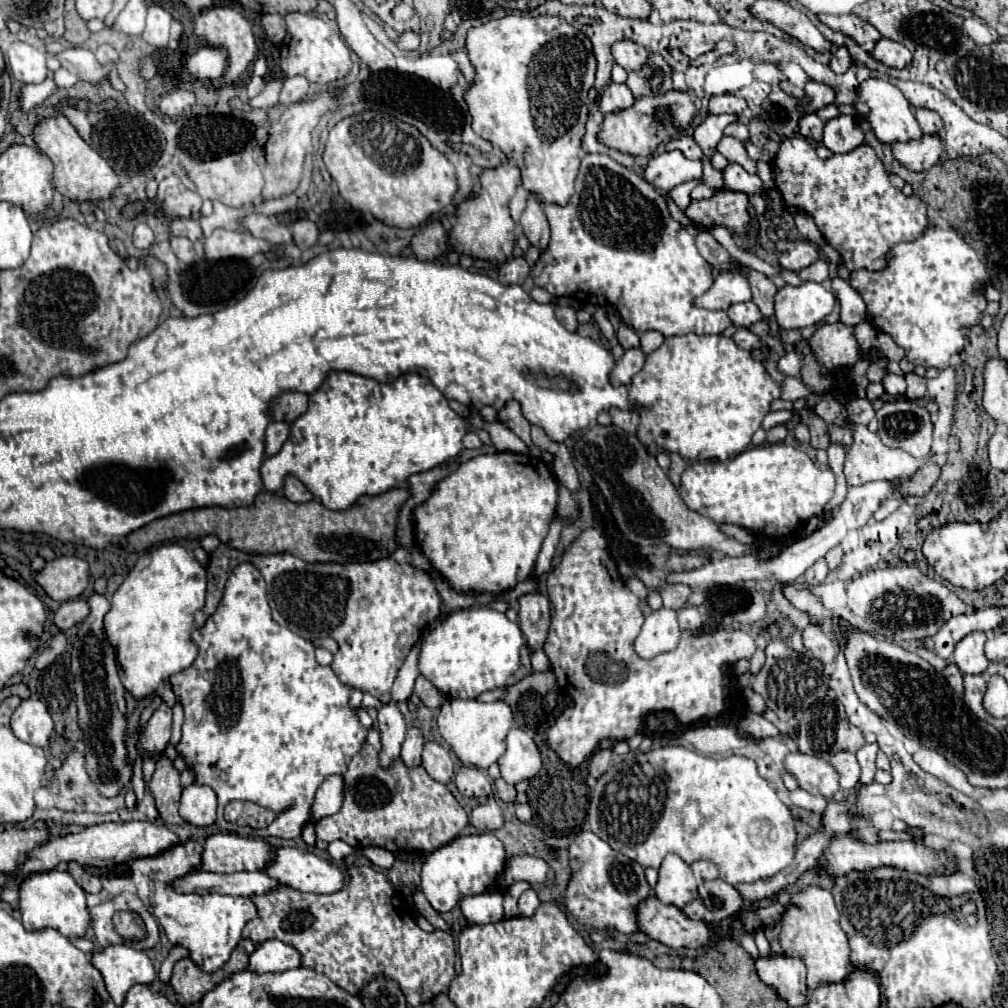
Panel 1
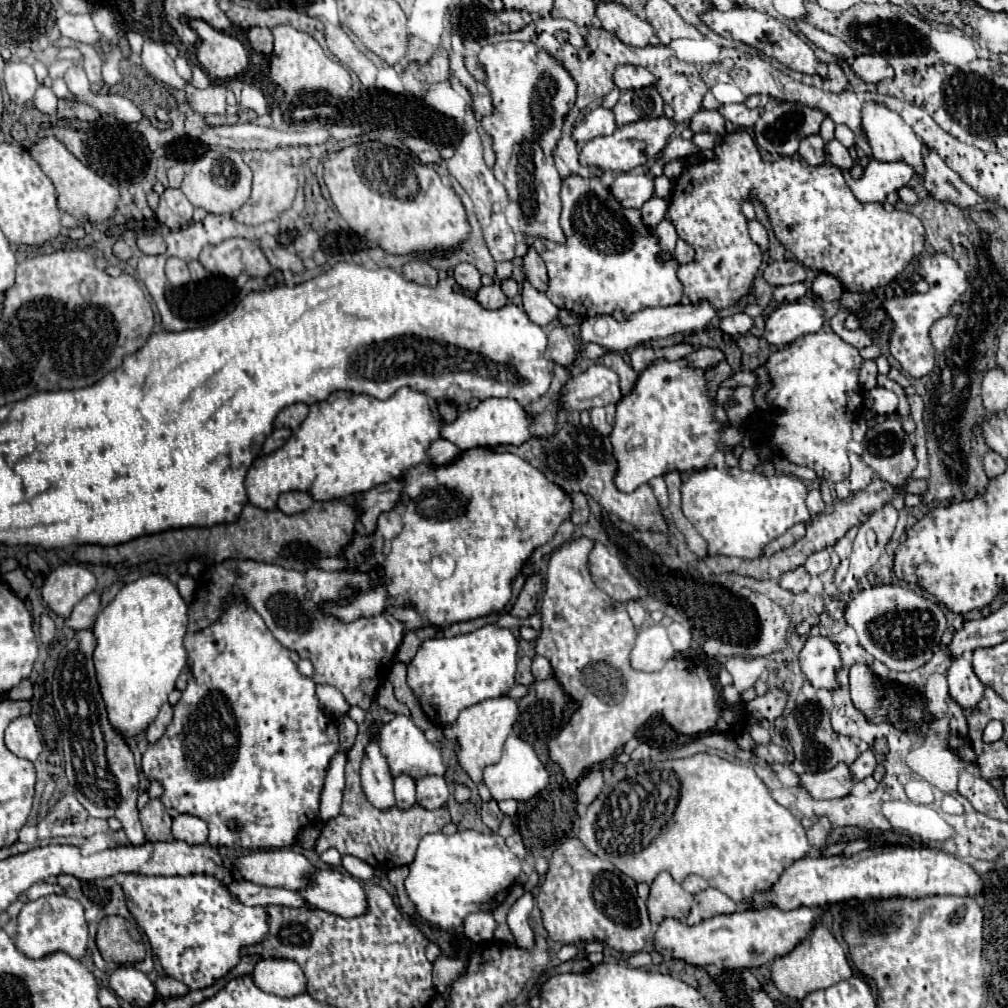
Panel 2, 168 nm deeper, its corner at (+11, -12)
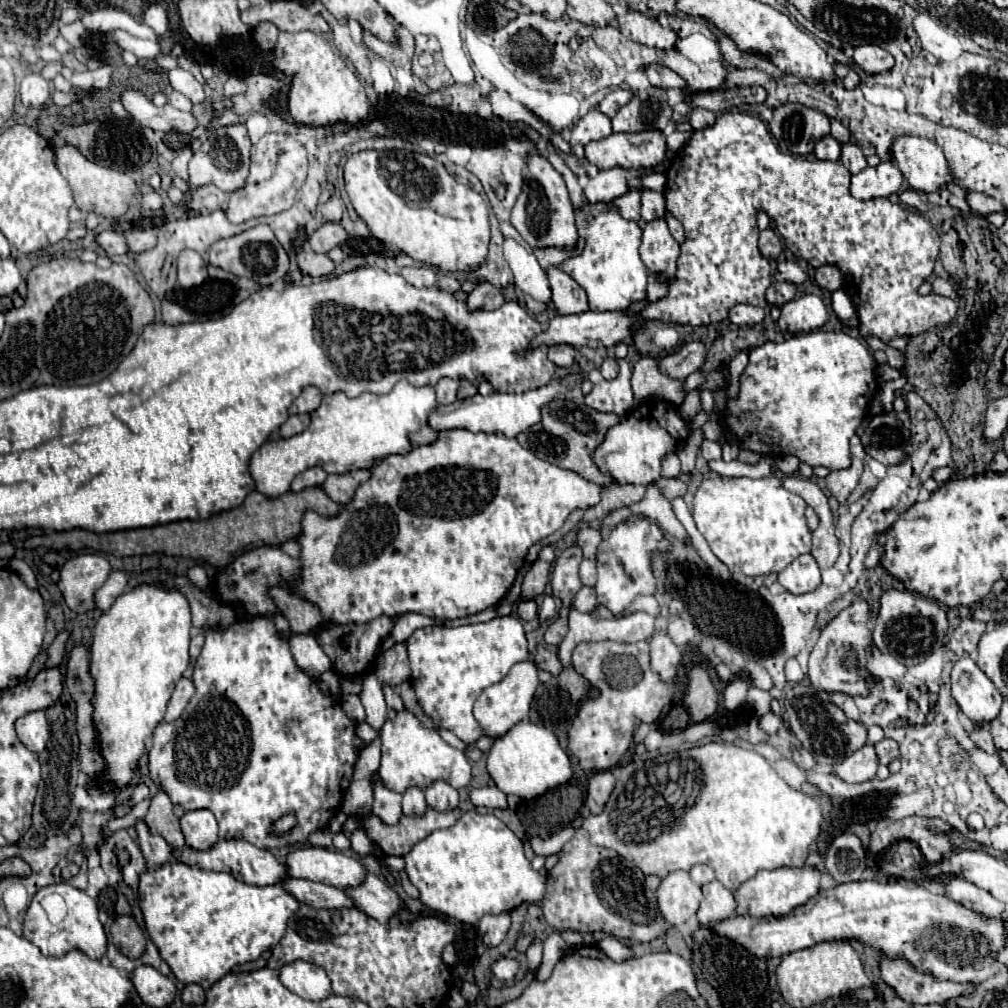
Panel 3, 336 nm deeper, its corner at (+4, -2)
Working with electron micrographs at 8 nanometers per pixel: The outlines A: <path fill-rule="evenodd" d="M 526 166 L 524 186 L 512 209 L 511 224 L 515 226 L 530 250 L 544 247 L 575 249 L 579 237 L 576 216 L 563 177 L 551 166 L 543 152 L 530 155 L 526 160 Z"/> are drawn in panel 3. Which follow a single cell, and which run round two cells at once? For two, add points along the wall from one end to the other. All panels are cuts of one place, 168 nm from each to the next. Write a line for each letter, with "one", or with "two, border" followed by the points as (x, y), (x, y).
A: one

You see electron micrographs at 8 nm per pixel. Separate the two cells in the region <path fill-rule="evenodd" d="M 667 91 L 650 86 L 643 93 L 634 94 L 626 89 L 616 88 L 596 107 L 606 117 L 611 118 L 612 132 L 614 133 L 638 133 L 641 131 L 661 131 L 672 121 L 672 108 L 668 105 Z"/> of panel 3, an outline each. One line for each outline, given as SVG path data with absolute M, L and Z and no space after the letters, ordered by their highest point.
M650 86L638 93L632 101L618 109L611 118L612 132L638 133L661 131L672 121L672 108L668 105L667 91Z
M616 88L611 93L608 93L600 103L597 103L595 108L601 111L601 113L604 113L606 117L613 118L618 109L628 105L634 96L635 94L630 90L626 91L626 89Z

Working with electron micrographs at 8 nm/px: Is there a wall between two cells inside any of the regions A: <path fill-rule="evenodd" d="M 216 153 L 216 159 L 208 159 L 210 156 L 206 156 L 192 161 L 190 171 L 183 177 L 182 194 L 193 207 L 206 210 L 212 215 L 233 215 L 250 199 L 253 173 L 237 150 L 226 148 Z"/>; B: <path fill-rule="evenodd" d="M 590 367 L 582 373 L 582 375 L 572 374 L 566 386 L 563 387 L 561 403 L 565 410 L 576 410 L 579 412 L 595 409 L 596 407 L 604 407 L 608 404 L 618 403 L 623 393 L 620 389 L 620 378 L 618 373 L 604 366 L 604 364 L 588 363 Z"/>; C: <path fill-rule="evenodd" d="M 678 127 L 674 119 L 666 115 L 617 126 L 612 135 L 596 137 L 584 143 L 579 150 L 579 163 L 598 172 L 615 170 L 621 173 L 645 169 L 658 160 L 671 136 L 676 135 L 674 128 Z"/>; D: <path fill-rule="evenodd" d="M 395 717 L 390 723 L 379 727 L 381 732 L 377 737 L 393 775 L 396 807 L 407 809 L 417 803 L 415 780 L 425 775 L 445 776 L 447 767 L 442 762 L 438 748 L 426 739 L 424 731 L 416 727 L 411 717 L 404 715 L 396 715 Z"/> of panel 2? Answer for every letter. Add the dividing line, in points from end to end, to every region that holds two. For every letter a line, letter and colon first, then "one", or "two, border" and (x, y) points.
A: one
B: one
C: one
D: two, border (393, 776), (400, 771), (406, 771), (414, 780)

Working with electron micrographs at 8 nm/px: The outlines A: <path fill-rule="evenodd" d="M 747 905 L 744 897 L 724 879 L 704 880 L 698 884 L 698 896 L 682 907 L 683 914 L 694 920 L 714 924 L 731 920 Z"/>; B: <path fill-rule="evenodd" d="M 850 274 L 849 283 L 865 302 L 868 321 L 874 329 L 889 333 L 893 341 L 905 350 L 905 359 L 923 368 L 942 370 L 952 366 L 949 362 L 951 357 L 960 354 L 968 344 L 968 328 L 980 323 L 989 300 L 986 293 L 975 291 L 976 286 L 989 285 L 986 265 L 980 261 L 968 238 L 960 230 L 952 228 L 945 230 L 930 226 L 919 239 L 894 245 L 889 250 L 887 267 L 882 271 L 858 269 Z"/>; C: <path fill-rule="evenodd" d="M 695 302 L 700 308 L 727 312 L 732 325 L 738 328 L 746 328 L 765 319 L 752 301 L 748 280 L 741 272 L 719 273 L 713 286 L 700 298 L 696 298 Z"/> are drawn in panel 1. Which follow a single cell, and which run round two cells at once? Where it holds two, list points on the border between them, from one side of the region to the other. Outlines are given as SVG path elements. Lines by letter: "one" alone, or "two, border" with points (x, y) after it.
A: one
B: one
C: two, border (751, 300), (735, 302), (725, 311)

